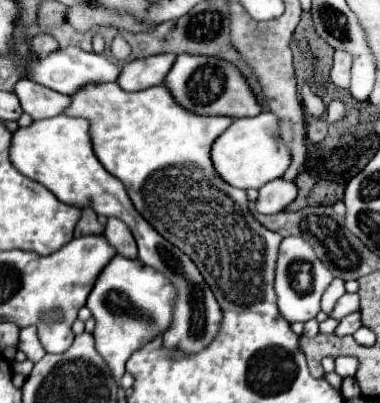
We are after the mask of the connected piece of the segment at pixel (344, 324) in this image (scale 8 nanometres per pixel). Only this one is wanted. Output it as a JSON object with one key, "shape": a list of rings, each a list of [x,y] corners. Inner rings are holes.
{"shape":[[[354,313],[352,317],[344,317],[334,333],[336,333],[336,335],[352,335],[352,333],[354,333],[356,329],[360,329],[360,327],[362,327],[360,313]]]}

